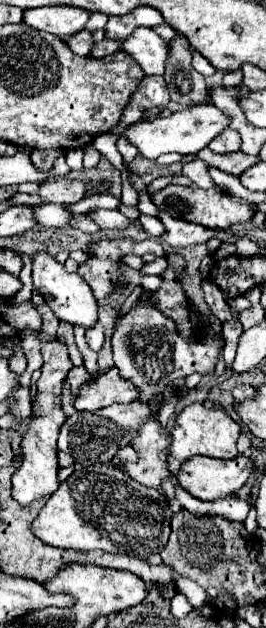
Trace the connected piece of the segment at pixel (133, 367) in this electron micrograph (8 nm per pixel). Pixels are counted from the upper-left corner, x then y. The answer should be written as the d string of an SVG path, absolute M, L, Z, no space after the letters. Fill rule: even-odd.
M142 293L136 307L130 309L128 315L118 319L118 327L114 329L112 335L112 347L114 347L114 363L120 371L120 377L134 383L140 391L136 401L150 405L150 409L154 411L154 405L158 405L160 401L156 397L162 397L164 387L174 379L188 377L192 373L212 375L224 341L220 337L214 337L212 343L190 345L186 339L178 335L174 321L162 317L162 313L158 313L158 309L150 305L148 297L150 293Z

